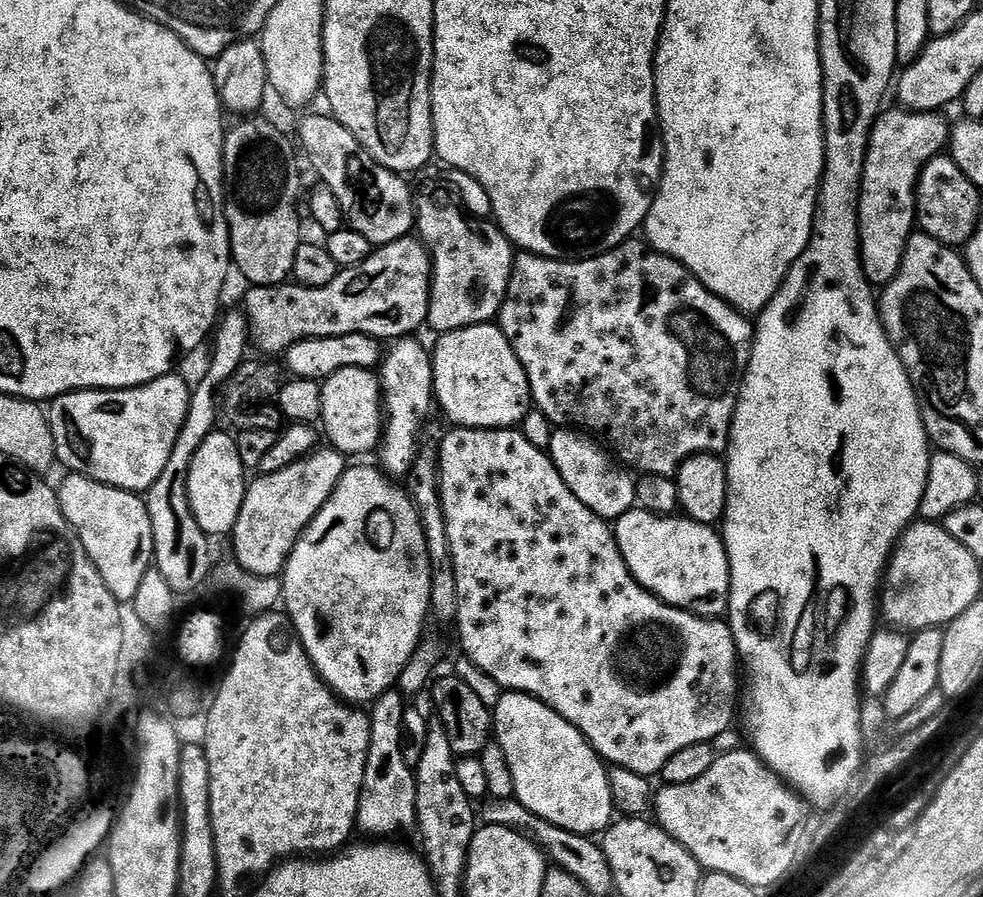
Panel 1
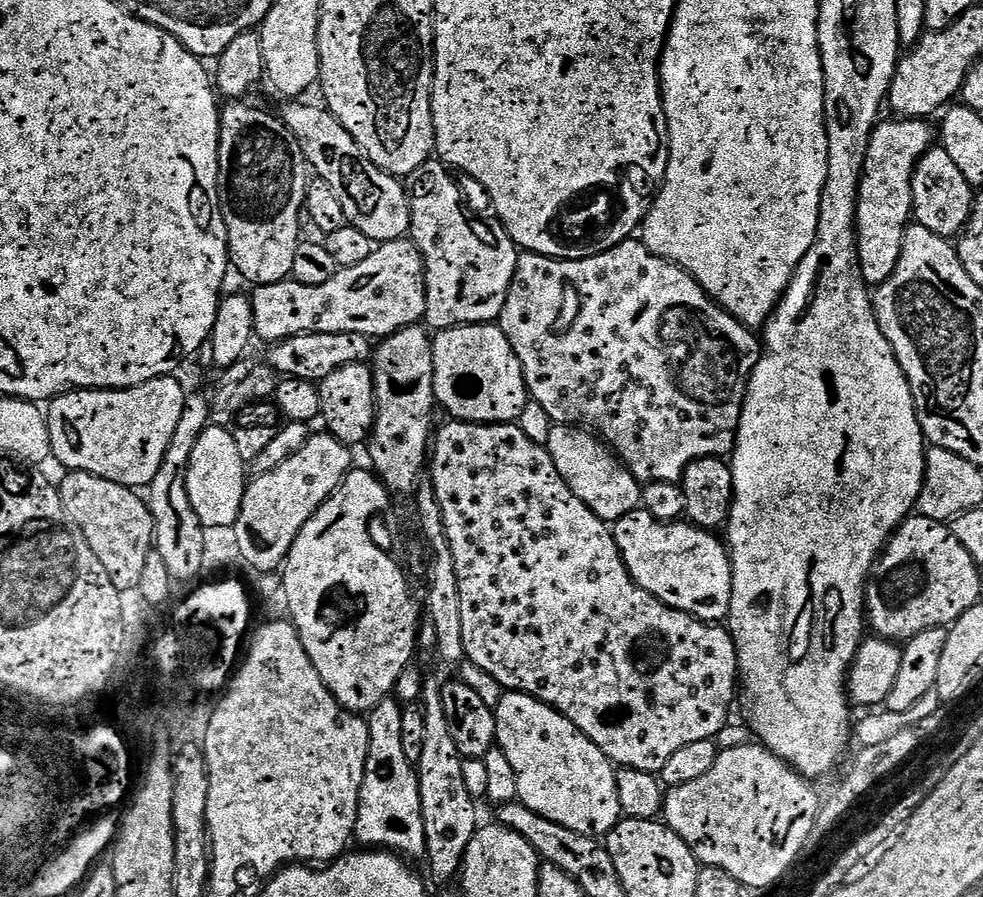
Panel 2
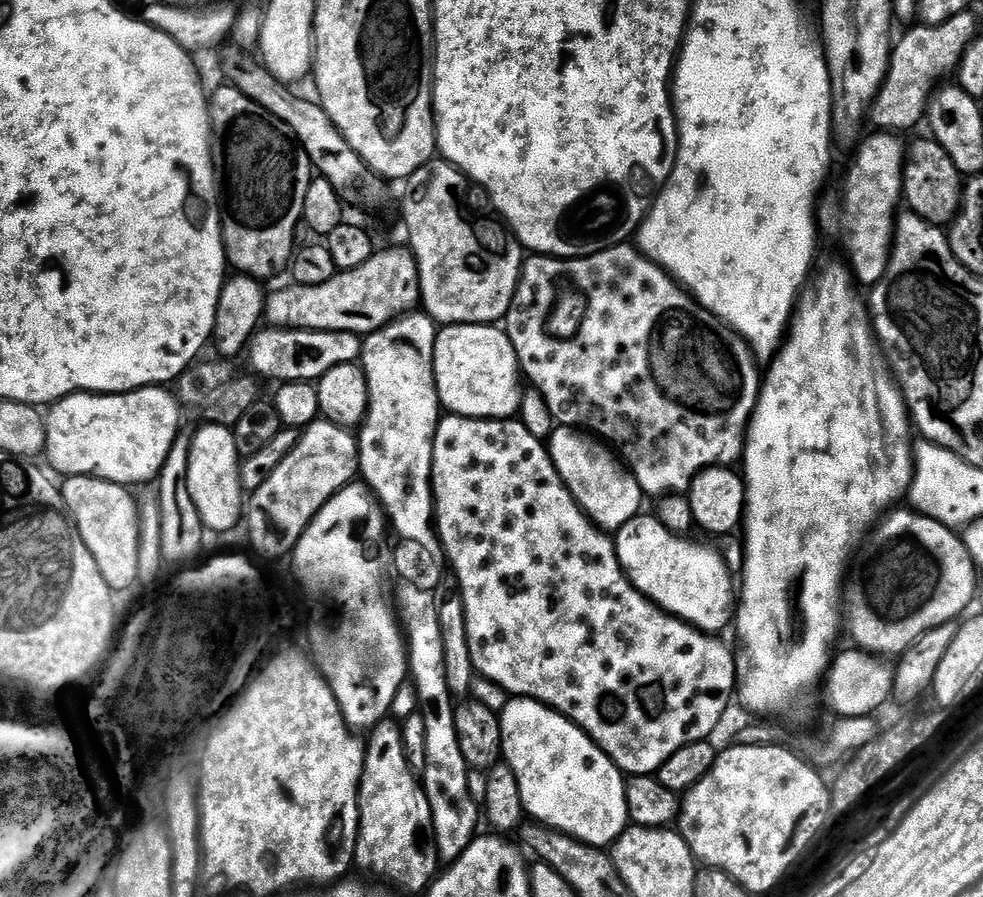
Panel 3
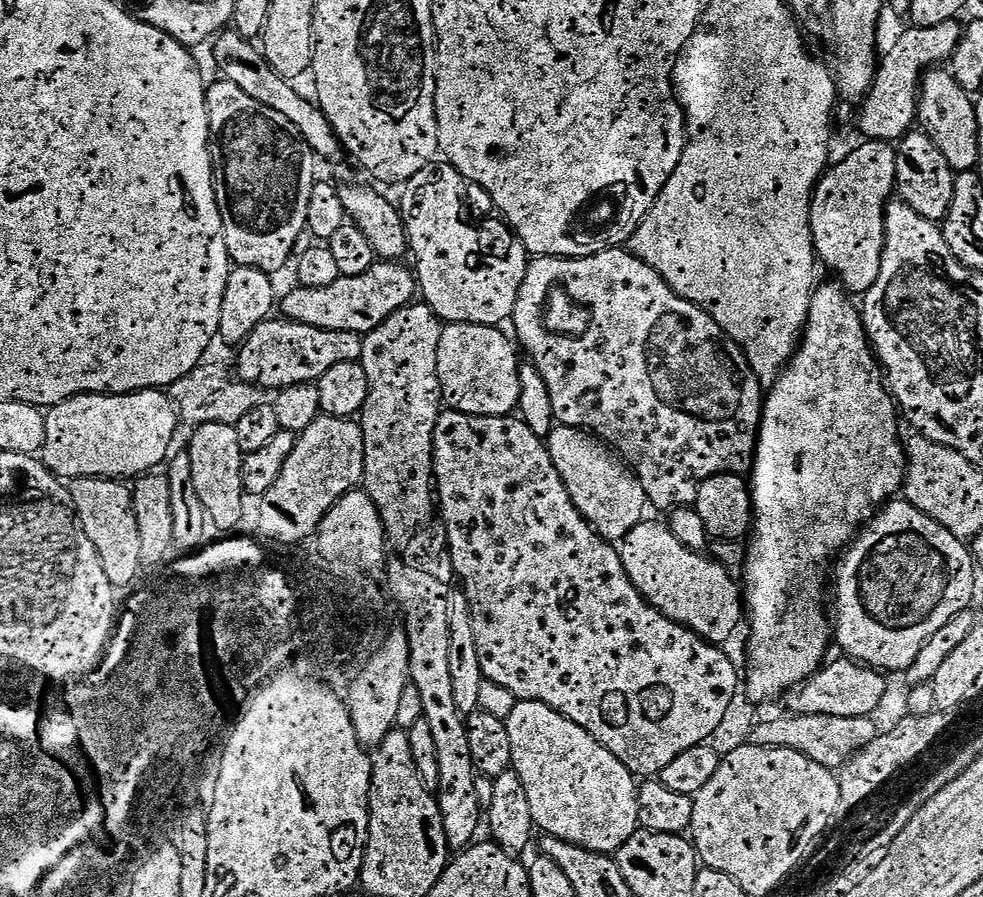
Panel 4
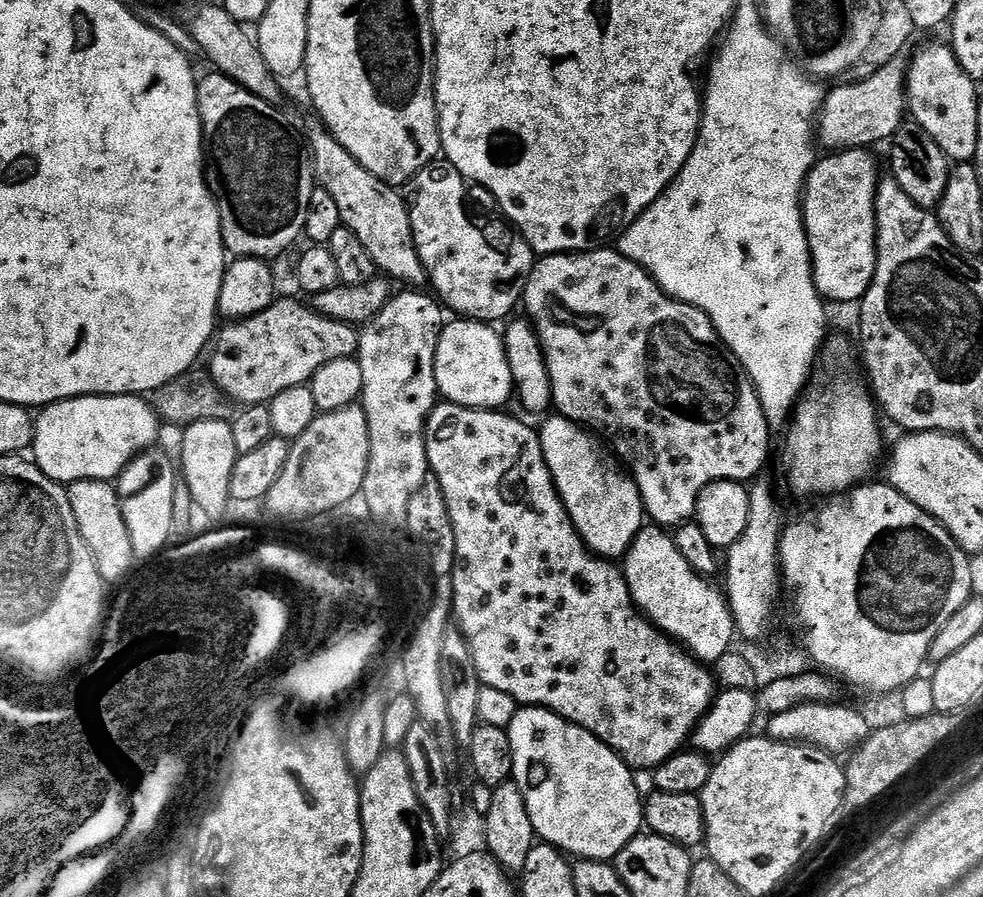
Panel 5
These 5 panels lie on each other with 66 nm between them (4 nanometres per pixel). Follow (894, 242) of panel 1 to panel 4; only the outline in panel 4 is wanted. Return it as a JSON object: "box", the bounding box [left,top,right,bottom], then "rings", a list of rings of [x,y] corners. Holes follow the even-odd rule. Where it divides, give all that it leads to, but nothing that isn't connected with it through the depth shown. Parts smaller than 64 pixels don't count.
{"box":[812,139,897,294],"rings":[[[865,139],[864,144],[860,144],[848,157],[845,158],[841,164],[833,163],[831,167],[825,171],[824,175],[820,177],[820,181],[816,183],[816,190],[812,193],[812,243],[816,245],[816,255],[819,263],[824,264],[832,272],[837,272],[841,276],[839,279],[842,281],[843,287],[852,294],[863,294],[869,292],[874,286],[874,282],[880,273],[881,264],[883,262],[884,254],[884,224],[885,217],[888,210],[888,205],[893,199],[896,192],[896,154],[897,149],[893,147],[887,140],[870,140]]]}

